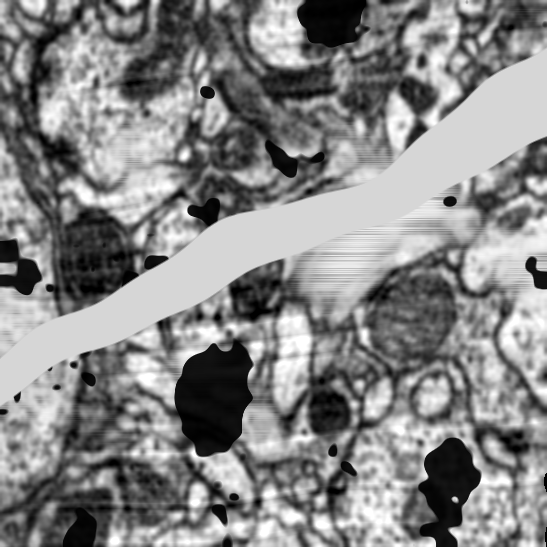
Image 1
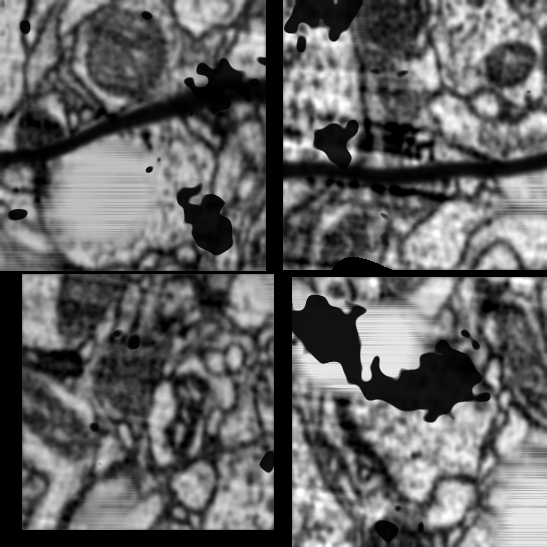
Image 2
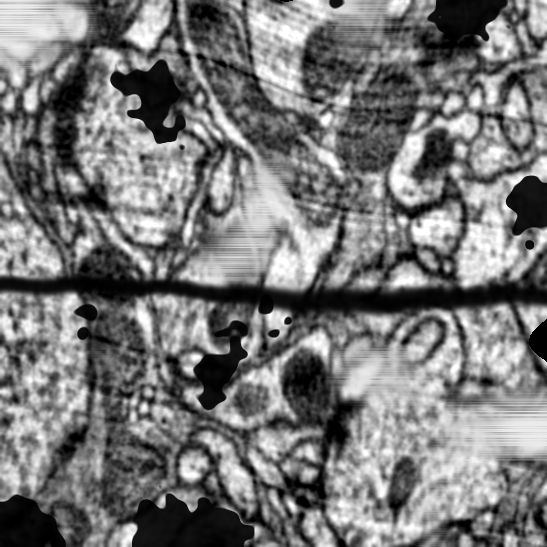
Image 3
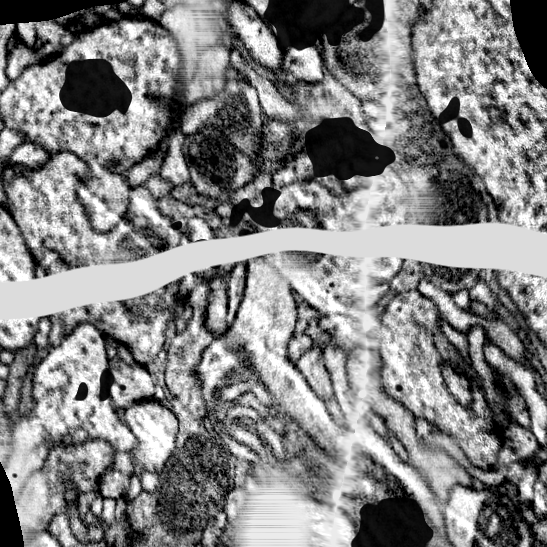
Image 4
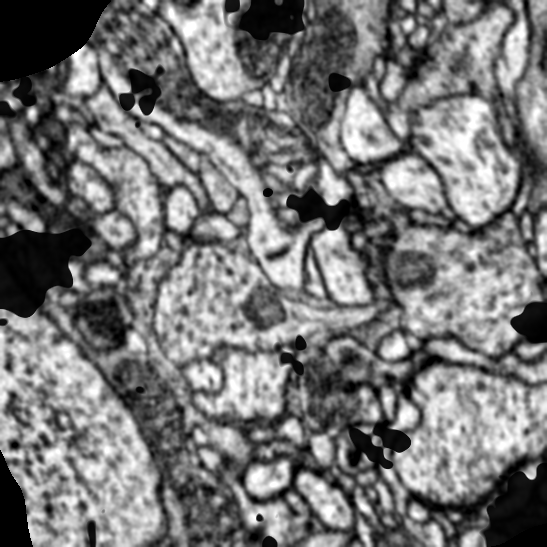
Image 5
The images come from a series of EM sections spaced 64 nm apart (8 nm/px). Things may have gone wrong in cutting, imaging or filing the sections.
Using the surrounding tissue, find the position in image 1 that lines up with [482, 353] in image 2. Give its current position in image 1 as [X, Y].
[179, 54]

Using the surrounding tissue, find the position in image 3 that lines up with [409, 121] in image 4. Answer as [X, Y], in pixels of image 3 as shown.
[121, 365]

